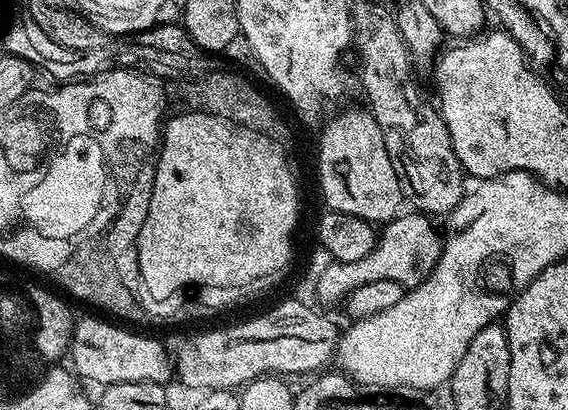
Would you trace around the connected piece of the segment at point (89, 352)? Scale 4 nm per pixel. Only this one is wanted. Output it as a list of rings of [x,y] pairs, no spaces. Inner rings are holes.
[[[85,317],[82,321],[80,318],[73,327],[73,339],[68,356],[73,357],[71,369],[78,378],[86,382],[94,381],[97,387],[114,385],[120,381],[168,382],[168,377],[171,377],[170,350],[168,353],[153,337],[132,333],[129,330],[132,328],[122,327],[112,320],[97,317]]]

